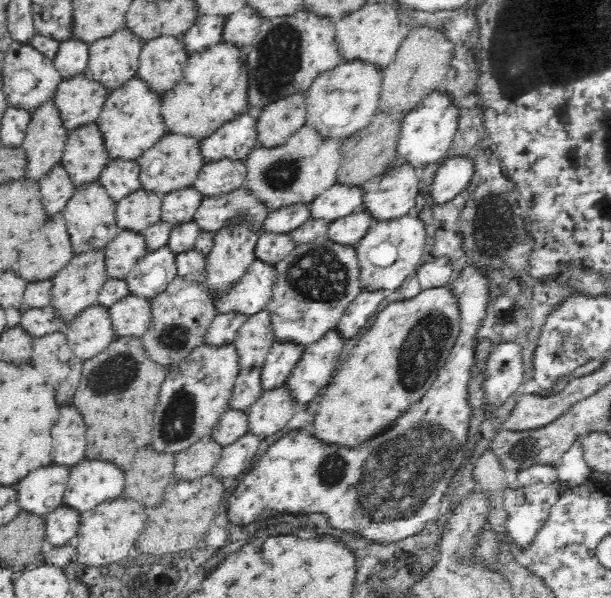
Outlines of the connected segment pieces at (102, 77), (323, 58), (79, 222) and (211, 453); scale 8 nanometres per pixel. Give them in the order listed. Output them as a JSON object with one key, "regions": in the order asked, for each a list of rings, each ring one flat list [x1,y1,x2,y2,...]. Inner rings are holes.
{"regions":[[[126,30,95,40,88,45,84,75,108,90,120,88,136,77,141,45,140,40]],[[305,8,292,16,266,19,260,26,254,46,246,54,246,62,248,62,248,90,250,90,248,92,248,115,257,120,260,112,268,105,292,95,304,95,316,78,343,63,339,53,334,21,316,16]],[[98,181,78,187,75,192,74,198,68,202,66,210,62,212,65,228,70,234,73,255,102,251,120,231,116,226,115,203,108,198]],[[208,436,190,448,174,454,173,481,193,481,212,474,222,451,223,446]]]}

